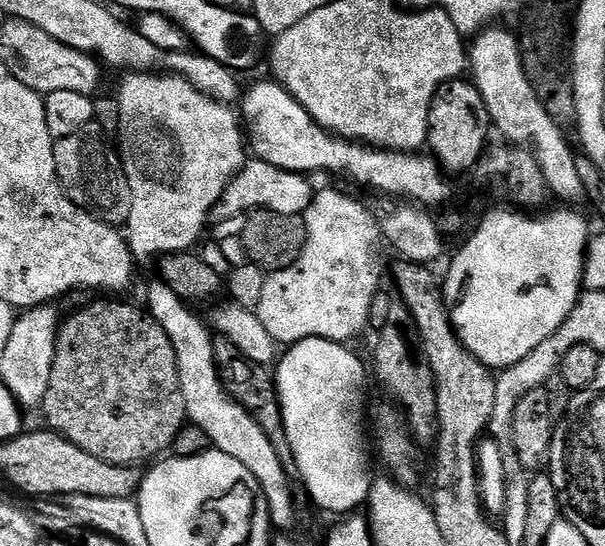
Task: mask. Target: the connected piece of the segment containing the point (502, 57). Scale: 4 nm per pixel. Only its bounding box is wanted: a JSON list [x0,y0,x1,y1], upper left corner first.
[467,27,585,201]

